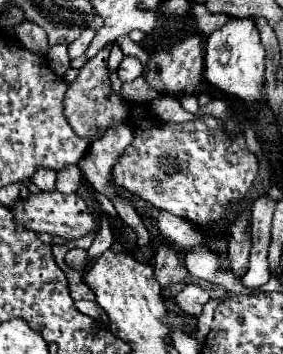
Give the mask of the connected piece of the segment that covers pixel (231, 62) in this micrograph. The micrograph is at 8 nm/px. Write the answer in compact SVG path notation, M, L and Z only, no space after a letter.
M231 17L221 29L207 37L205 49L205 79L219 89L245 99L247 103L257 103L263 99L263 69L265 69L265 49L257 25L251 19Z

